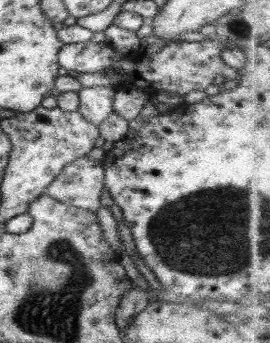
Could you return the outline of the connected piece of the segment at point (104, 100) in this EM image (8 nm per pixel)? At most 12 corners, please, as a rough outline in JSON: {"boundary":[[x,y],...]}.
{"boundary":[[108,86],[76,91],[76,111],[98,125],[112,110]]}

